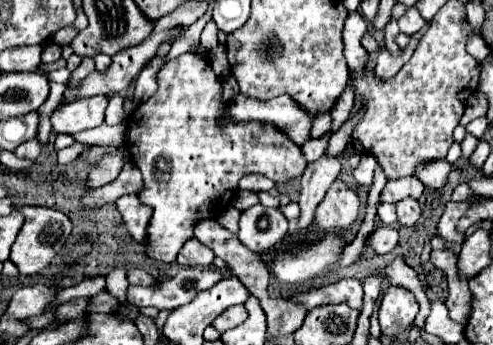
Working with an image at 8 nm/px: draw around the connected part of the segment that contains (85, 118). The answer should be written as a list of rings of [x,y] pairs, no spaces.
[[[102,95],[74,101],[72,105],[62,105],[50,115],[52,129],[56,133],[80,133],[86,129],[94,129],[104,123],[106,105],[108,97]]]

